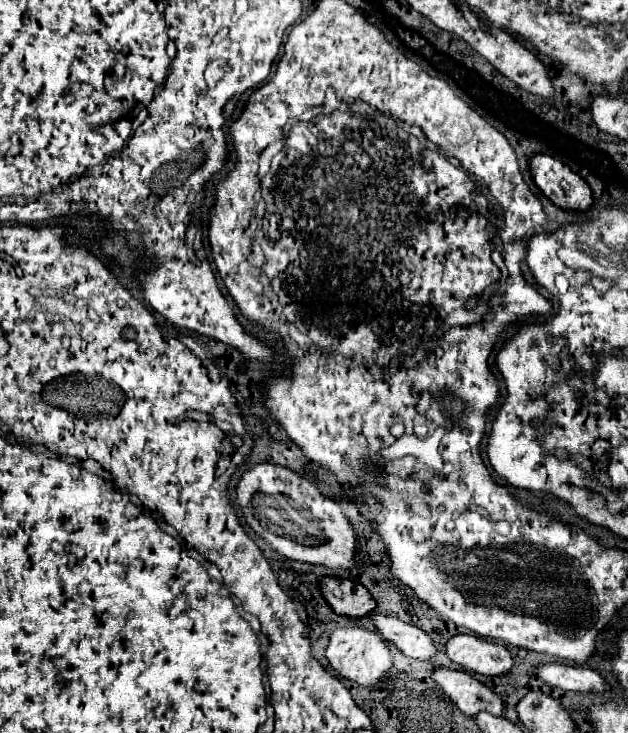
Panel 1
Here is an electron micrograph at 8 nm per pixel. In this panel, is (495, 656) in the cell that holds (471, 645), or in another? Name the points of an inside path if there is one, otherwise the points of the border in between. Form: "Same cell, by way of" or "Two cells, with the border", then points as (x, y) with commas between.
Same cell, by way of (494, 653)

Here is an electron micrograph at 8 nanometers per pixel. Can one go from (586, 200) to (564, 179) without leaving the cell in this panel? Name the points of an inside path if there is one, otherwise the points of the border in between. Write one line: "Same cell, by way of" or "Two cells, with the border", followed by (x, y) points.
Same cell, by way of (580, 185)

